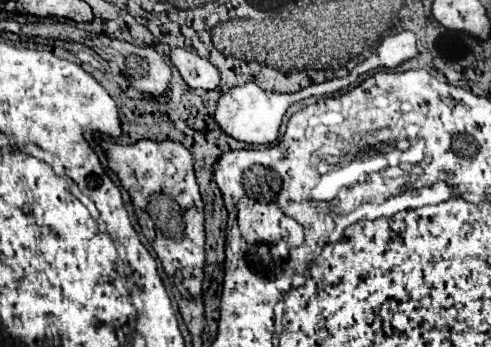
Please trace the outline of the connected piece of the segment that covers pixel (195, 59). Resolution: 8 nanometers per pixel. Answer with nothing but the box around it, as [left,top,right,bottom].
[170,48,220,90]

